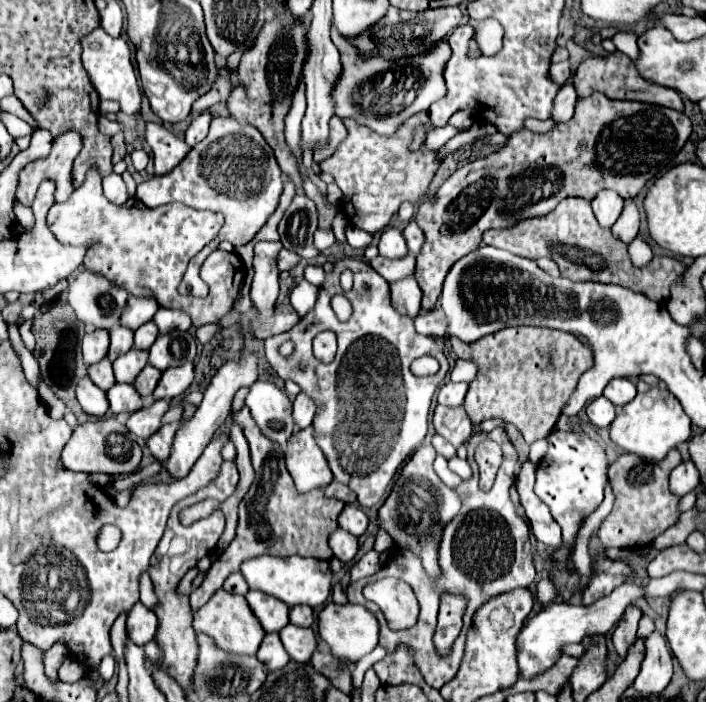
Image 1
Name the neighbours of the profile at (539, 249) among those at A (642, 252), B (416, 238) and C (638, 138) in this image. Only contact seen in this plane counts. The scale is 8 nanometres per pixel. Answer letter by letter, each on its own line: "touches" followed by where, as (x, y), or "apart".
A: touches (633, 262)
B: apart
C: touches (533, 216)

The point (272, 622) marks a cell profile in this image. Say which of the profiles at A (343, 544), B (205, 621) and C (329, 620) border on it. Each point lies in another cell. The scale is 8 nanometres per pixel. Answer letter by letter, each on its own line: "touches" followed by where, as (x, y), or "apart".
A: apart
B: touches (254, 615)
C: apart

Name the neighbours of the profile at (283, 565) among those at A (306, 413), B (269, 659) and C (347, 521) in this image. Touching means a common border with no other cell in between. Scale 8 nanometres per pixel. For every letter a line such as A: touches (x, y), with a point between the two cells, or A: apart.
A: apart
B: apart
C: apart

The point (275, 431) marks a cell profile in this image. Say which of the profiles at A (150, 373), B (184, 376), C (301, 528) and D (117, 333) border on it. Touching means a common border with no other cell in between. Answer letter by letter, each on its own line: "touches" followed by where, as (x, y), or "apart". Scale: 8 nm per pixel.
A: apart
B: apart
C: touches (261, 429)
D: apart

